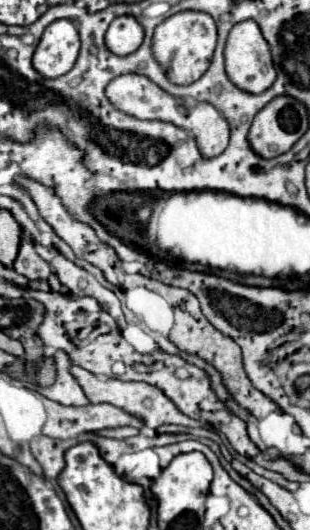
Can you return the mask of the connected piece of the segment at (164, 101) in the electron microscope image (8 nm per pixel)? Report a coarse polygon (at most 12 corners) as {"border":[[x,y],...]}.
{"border":[[142,74],[116,76],[106,96],[140,120],[194,134],[206,158],[228,146],[230,126],[208,102],[194,108]]}

